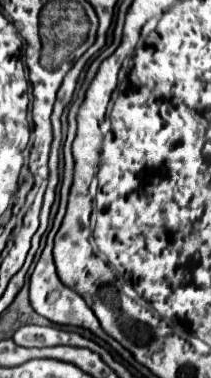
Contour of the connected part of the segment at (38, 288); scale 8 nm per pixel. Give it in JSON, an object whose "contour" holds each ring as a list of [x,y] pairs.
{"contour":[[[47,245],[39,257],[39,263],[35,265],[35,271],[31,275],[31,283],[29,283],[29,303],[33,307],[33,311],[37,311],[41,317],[49,319],[51,323],[57,323],[57,325],[67,325],[67,327],[83,327],[83,329],[89,329],[93,335],[97,335],[99,339],[107,341],[109,345],[117,347],[113,343],[113,339],[101,329],[97,317],[93,315],[93,311],[87,307],[87,303],[75,293],[71,291],[69,287],[65,287],[59,277],[57,277],[57,271],[55,271],[55,265],[53,265],[53,255],[51,255],[51,245]]]}

